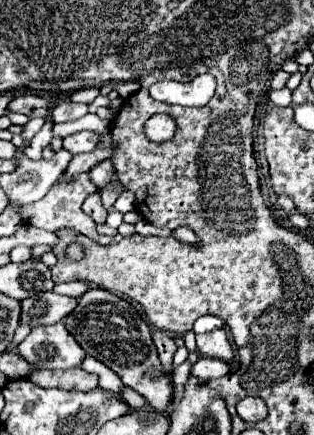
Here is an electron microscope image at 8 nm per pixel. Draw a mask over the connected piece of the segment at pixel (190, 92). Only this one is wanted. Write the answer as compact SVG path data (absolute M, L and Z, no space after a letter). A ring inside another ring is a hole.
M208 73L196 75L190 83L160 81L150 87L150 95L156 101L164 101L164 103L178 103L184 107L202 107L212 97L212 75ZM208 83L210 83L210 95L208 95Z

